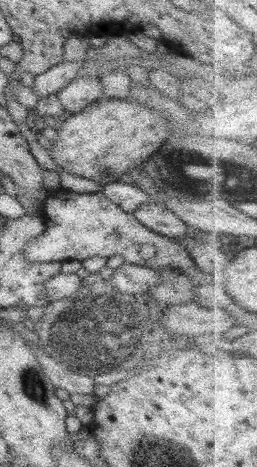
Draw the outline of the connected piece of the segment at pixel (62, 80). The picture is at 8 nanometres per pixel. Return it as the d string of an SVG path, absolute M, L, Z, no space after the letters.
M60 61L48 68L47 71L36 73L31 89L39 98L49 94L57 94L73 79L80 76L81 69L83 69L82 61Z

